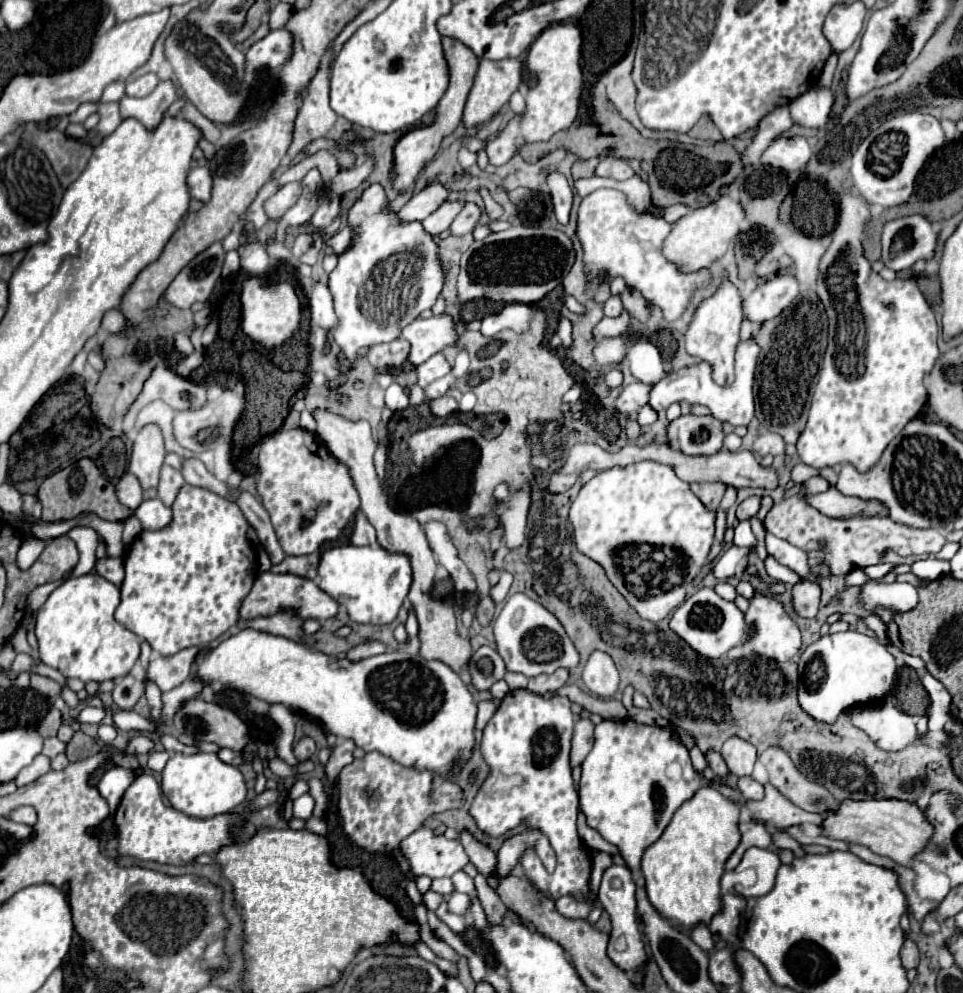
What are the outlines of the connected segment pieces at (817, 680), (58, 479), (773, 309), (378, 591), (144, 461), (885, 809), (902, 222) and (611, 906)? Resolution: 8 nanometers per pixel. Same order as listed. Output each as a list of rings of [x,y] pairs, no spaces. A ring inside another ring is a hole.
[[[856,630],[824,634],[802,652],[798,666],[800,706],[820,722],[834,722],[838,714],[846,712],[852,706],[884,700],[894,688],[898,672],[898,664],[886,650],[886,646],[876,638],[870,638]]]
[[[80,458],[48,476],[38,488],[38,500],[42,504],[42,516],[80,516],[82,512],[98,512],[104,520],[126,520],[132,510],[122,506],[116,498],[114,486],[104,478],[100,468],[90,458]]]
[[[790,274],[760,284],[744,298],[744,314],[754,322],[776,318],[798,296],[798,280]]]
[[[344,544],[322,552],[318,568],[320,588],[338,604],[346,606],[350,618],[362,624],[390,624],[396,620],[412,584],[412,566],[406,554],[388,552],[380,546]]]
[[[150,424],[142,428],[136,436],[130,464],[128,464],[128,470],[140,480],[142,490],[158,486],[158,476],[164,464],[164,456],[166,456],[166,450],[164,450],[164,442],[158,426]]]
[[[844,800],[836,814],[826,816],[826,820],[822,824],[822,834],[836,838],[836,840],[864,844],[872,852],[888,856],[902,866],[908,866],[912,862],[912,858],[918,852],[922,852],[924,846],[928,844],[928,834],[932,834],[932,824],[926,822],[924,810],[918,808],[916,804],[910,804],[910,802],[900,802],[900,800],[866,800],[866,802]]]
[[[912,214],[912,216],[902,216],[884,226],[882,232],[882,258],[886,258],[888,268],[900,272],[906,268],[912,268],[916,260],[932,260],[936,254],[936,242],[938,242],[938,232],[934,230],[932,222],[922,216],[922,214]]]
[[[610,866],[604,876],[602,876],[602,884],[598,890],[598,900],[602,904],[602,908],[610,914],[612,918],[612,936],[610,936],[610,944],[608,944],[608,958],[622,968],[624,972],[632,970],[632,968],[640,968],[646,964],[646,948],[644,948],[644,938],[640,932],[640,926],[636,922],[636,900],[634,900],[634,880],[632,880],[632,872],[626,866]]]

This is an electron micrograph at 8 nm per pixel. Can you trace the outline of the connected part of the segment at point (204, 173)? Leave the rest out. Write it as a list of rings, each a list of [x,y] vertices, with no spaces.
[[[200,166],[192,168],[188,172],[186,184],[188,184],[190,198],[200,200],[200,202],[208,202],[210,192],[212,192],[212,176],[210,176],[208,168],[200,168]]]

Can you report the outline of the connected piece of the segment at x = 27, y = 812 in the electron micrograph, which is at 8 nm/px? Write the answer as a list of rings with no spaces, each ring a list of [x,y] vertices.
[[[22,806],[22,808],[18,808],[18,810],[14,810],[10,814],[10,820],[12,822],[22,822],[22,824],[28,824],[28,826],[34,826],[36,820],[38,820],[38,814],[30,806]]]

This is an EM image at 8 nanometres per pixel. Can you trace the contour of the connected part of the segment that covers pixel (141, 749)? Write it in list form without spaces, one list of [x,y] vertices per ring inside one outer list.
[[[136,736],[128,742],[128,746],[122,750],[124,754],[148,754],[154,748],[154,740],[148,736]]]

